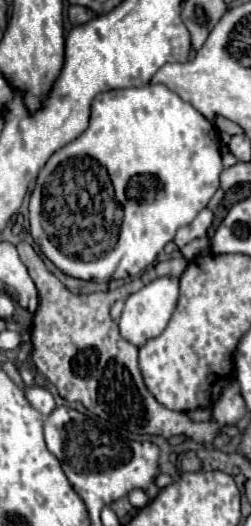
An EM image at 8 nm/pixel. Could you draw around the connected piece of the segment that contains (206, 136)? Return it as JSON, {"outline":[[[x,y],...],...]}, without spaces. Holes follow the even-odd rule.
{"outline":[[[144,85],[144,87],[128,87],[128,89],[112,89],[112,91],[104,91],[104,93],[100,93],[100,95],[96,95],[96,99],[94,99],[94,101],[92,101],[92,117],[90,117],[90,125],[88,125],[88,129],[86,129],[86,131],[84,131],[84,133],[82,133],[82,135],[80,135],[80,137],[76,137],[76,139],[74,139],[74,141],[72,141],[72,143],[68,143],[68,145],[64,145],[64,147],[62,147],[62,149],[60,149],[60,151],[56,151],[56,153],[54,153],[54,155],[52,155],[52,157],[50,157],[50,159],[48,159],[48,163],[46,163],[46,165],[44,165],[44,169],[42,169],[42,171],[40,171],[40,175],[38,175],[38,181],[36,181],[36,189],[34,189],[34,193],[32,193],[32,197],[30,197],[30,233],[32,233],[32,237],[34,237],[34,241],[38,241],[38,245],[40,245],[40,249],[42,249],[42,253],[44,253],[44,255],[46,255],[46,257],[48,257],[48,259],[50,259],[50,261],[52,261],[52,263],[54,263],[54,265],[56,265],[56,267],[58,267],[58,269],[60,269],[60,271],[62,271],[62,273],[66,273],[66,275],[70,275],[70,277],[76,277],[76,279],[86,279],[86,281],[96,281],[96,283],[108,283],[108,281],[110,281],[110,279],[126,279],[126,277],[132,277],[132,275],[136,275],[136,273],[140,273],[140,271],[144,271],[144,269],[146,269],[146,267],[148,267],[148,265],[152,265],[152,263],[154,263],[154,261],[156,261],[156,257],[158,257],[158,253],[160,253],[160,251],[162,251],[162,249],[164,249],[164,245],[166,245],[166,243],[170,243],[170,241],[172,241],[172,239],[174,239],[174,233],[176,233],[176,231],[178,231],[178,227],[180,227],[180,225],[184,225],[184,223],[186,223],[186,217],[188,217],[188,223],[192,223],[192,219],[194,219],[194,217],[196,217],[196,215],[198,215],[198,213],[200,213],[200,211],[202,211],[202,209],[204,209],[204,207],[206,207],[206,205],[208,205],[208,201],[210,201],[210,199],[212,199],[212,195],[214,195],[214,193],[216,193],[216,189],[218,189],[218,187],[220,187],[220,173],[222,173],[222,169],[224,169],[224,167],[223,167],[223,164],[222,164],[222,155],[220,155],[220,142],[219,142],[219,140],[220,140],[220,139],[219,139],[219,136],[218,136],[218,131],[216,131],[216,127],[214,127],[214,125],[212,125],[212,123],[210,123],[210,121],[208,121],[208,119],[206,119],[206,117],[204,117],[204,115],[202,115],[202,113],[200,113],[200,111],[196,111],[196,109],[194,109],[194,107],[192,107],[192,105],[190,105],[190,103],[186,103],[186,101],[182,101],[182,99],[180,99],[180,97],[178,97],[178,95],[176,95],[176,93],[174,93],[174,91],[170,91],[170,89],[168,89],[168,87],[166,87],[166,85]],[[42,183],[44,183],[44,209],[42,209],[42,197],[38,197],[38,195],[36,195],[36,191],[38,191],[38,193],[40,193],[40,191],[42,191]],[[120,205],[122,205],[122,209],[124,209],[124,213],[116,213],[116,207],[120,207]],[[114,213],[116,213],[116,215],[118,215],[118,219],[124,219],[124,221],[122,221],[122,227],[120,227],[120,231],[116,231],[116,219],[114,219],[114,217],[112,217],[112,215],[114,215]]]}

